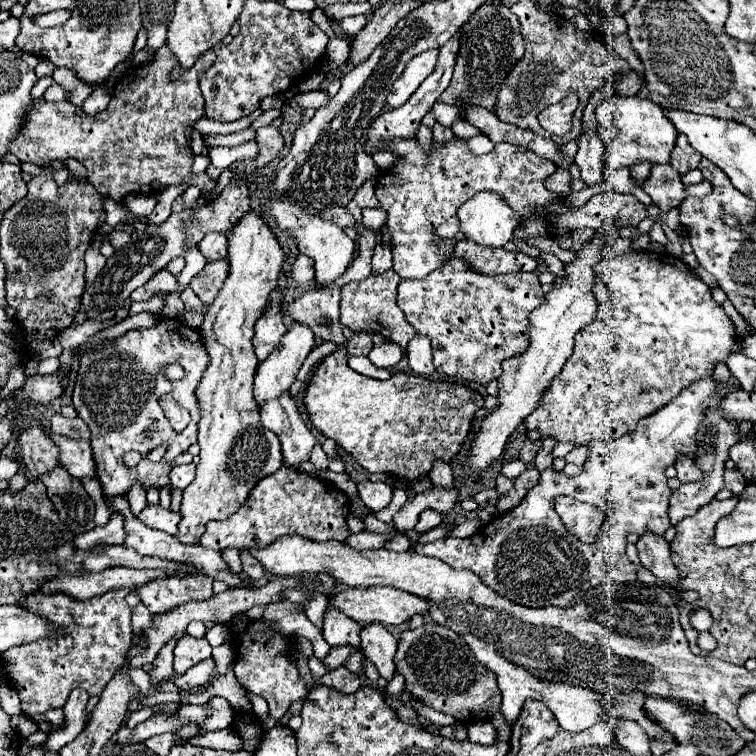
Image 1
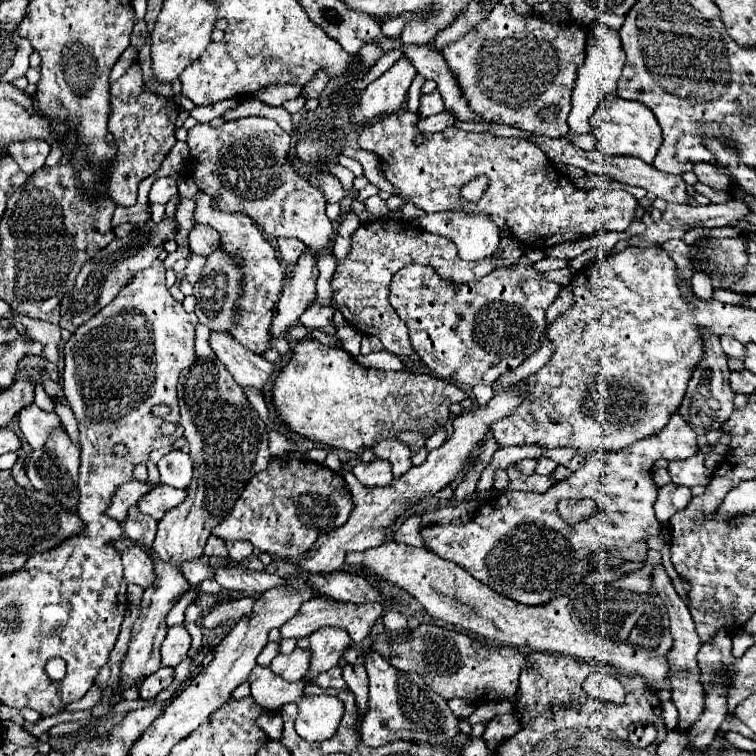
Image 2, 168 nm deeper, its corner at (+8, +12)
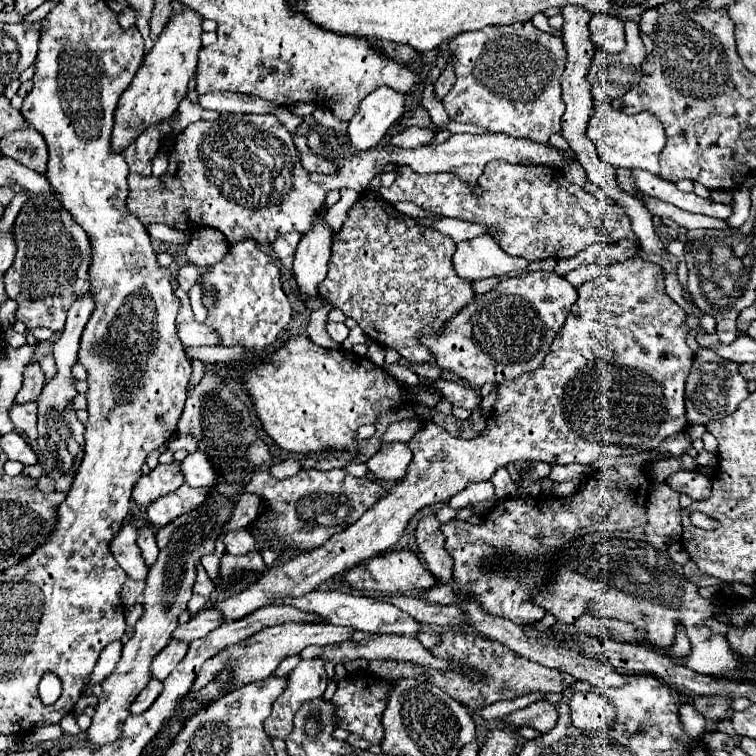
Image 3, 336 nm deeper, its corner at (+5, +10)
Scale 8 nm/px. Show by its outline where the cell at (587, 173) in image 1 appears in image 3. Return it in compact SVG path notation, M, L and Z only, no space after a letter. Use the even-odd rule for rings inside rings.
M594 14L588 22L590 40L594 46L602 46L608 52L624 50L624 22L612 14Z

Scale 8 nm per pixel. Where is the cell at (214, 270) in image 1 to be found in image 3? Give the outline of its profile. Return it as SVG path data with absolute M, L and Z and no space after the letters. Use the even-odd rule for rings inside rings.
M186 264L186 266L182 266L182 268L178 270L176 284L178 284L184 292L188 292L188 290L198 282L198 276L200 276L198 268L196 268L196 266L192 266L192 264Z

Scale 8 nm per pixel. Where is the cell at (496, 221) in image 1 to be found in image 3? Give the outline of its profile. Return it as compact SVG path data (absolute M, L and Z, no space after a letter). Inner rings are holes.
M490 234L460 242L452 262L456 274L468 282L478 282L492 276L506 276L514 270L524 270L530 264L524 258L512 258L504 254L504 250L496 246L496 240Z

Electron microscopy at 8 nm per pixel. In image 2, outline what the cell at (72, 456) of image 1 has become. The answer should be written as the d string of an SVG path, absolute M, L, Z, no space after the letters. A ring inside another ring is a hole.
M31 404L19 412L19 428L25 440L29 442L29 446L33 450L41 450L45 448L45 442L51 436L51 432L55 428L63 428L63 424L57 414L43 412L35 404Z

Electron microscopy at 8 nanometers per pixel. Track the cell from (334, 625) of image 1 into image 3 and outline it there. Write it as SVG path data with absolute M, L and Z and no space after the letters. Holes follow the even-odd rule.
M300 660L300 664L288 674L288 686L274 702L272 714L264 720L264 732L270 738L286 740L294 728L294 714L304 702L320 698L326 684L328 678L324 672L324 660Z

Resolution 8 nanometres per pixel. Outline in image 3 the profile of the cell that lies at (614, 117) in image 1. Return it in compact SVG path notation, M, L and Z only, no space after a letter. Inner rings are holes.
M594 102L594 114L588 122L586 136L592 140L598 156L612 168L638 168L660 176L658 156L666 144L666 136L658 118L652 118L652 114L640 112L636 116L626 116L614 110L610 104Z

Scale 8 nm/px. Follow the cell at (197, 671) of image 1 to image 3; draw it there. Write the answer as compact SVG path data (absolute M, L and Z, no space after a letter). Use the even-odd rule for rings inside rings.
M150 680L148 686L146 686L146 688L136 696L136 700L132 702L130 712L132 712L132 714L142 714L142 712L146 712L146 710L154 704L154 700L160 696L160 692L162 692L162 682L160 682L160 680Z

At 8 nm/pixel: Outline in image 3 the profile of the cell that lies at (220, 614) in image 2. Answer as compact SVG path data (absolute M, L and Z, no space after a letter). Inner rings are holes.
M204 608L204 610L200 610L198 614L190 616L190 622L188 622L188 624L180 624L180 626L172 632L172 638L190 644L192 640L204 638L208 632L216 630L218 626L222 626L220 614L218 614L216 610L212 610L212 608Z

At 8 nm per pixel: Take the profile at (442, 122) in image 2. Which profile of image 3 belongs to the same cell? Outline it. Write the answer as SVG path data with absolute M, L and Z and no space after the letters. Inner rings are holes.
M408 128L408 130L402 130L402 134L394 134L390 138L390 144L398 148L414 148L418 144L428 144L432 140L434 140L434 134L428 134L428 130Z

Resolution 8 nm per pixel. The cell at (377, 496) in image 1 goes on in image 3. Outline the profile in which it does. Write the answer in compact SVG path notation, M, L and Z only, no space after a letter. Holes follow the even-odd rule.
M404 442L384 444L366 464L374 478L378 480L402 480L408 464L412 460L412 450Z

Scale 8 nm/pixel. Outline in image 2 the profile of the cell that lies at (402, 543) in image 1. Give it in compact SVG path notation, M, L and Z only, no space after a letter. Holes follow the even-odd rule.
M409 516L401 526L399 530L393 534L393 540L395 542L403 542L403 544L411 544L411 546L425 546L421 536L419 536L419 516Z

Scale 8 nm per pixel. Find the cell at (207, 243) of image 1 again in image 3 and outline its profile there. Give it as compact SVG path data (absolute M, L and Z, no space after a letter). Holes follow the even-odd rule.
M204 228L204 230L196 230L196 234L190 234L188 246L186 246L186 256L188 260L198 266L198 268L208 268L214 266L216 262L220 262L224 258L224 254L228 252L228 240L224 238L224 234L220 234L218 230L212 228Z

